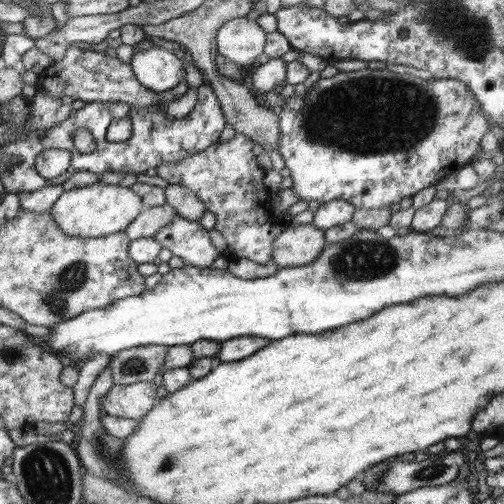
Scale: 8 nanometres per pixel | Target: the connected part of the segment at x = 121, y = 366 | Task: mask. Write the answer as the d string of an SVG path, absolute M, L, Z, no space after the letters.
M148 345L117 352L111 357L110 366L116 384L150 382L159 374L169 347Z

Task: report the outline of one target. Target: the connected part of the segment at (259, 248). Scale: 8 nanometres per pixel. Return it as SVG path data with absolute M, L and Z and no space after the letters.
M243 134L231 140L214 144L172 164L161 164L157 175L170 184L176 183L189 188L205 204L206 211L216 217L214 230L226 239L227 250L232 258L246 258L256 264L272 261L274 240L284 231L284 226L270 218L270 192L264 186L264 170L253 154L253 142Z

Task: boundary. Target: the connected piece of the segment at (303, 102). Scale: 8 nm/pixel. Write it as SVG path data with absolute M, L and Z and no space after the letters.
M367 66L362 70L339 72L331 78L320 78L307 90L303 98L296 96L286 98L282 111L278 114L280 140L277 149L285 161L285 166L291 171L294 182L292 190L302 198L302 201L312 203L314 206L335 200L345 200L352 204L355 209L366 208L370 210L399 203L402 198L413 197L420 190L436 185L473 160L473 156L481 150L480 140L482 140L482 136L486 132L490 132L492 128L488 122L488 116L466 85L456 79L435 79L432 77L429 80L424 80L412 74L396 73L387 69L369 69Z

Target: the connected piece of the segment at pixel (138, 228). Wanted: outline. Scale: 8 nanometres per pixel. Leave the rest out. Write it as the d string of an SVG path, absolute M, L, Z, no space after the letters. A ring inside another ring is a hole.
M168 203L148 210L142 209L141 214L125 228L124 232L130 240L153 237L160 227L170 224L174 215L176 215L175 210Z

